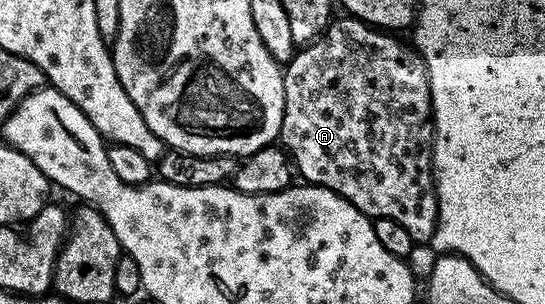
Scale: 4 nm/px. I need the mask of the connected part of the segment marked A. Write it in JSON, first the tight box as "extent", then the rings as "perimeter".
{"extent":[278,18,436,245],"perimeter":[[[355,18],[333,19],[326,31],[311,44],[301,47],[293,55],[284,68],[284,113],[282,114],[282,130],[278,140],[285,152],[288,153],[295,171],[304,175],[303,179],[309,184],[317,184],[319,188],[328,188],[334,194],[346,198],[363,216],[375,218],[394,218],[410,234],[413,245],[427,245],[436,232],[436,190],[434,173],[432,171],[432,142],[434,125],[432,122],[432,95],[428,81],[428,68],[420,53],[411,43],[403,44],[395,40],[395,35],[374,28],[370,24]]]}

